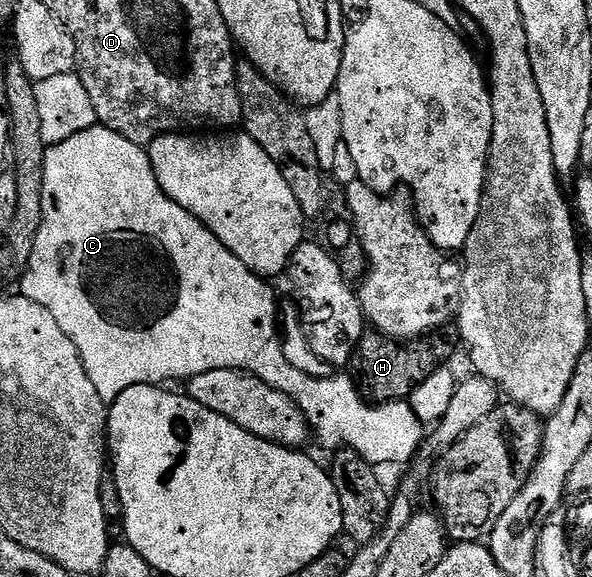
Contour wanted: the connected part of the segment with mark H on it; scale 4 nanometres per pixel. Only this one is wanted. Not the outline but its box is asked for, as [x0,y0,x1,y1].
[353,329,461,403]

